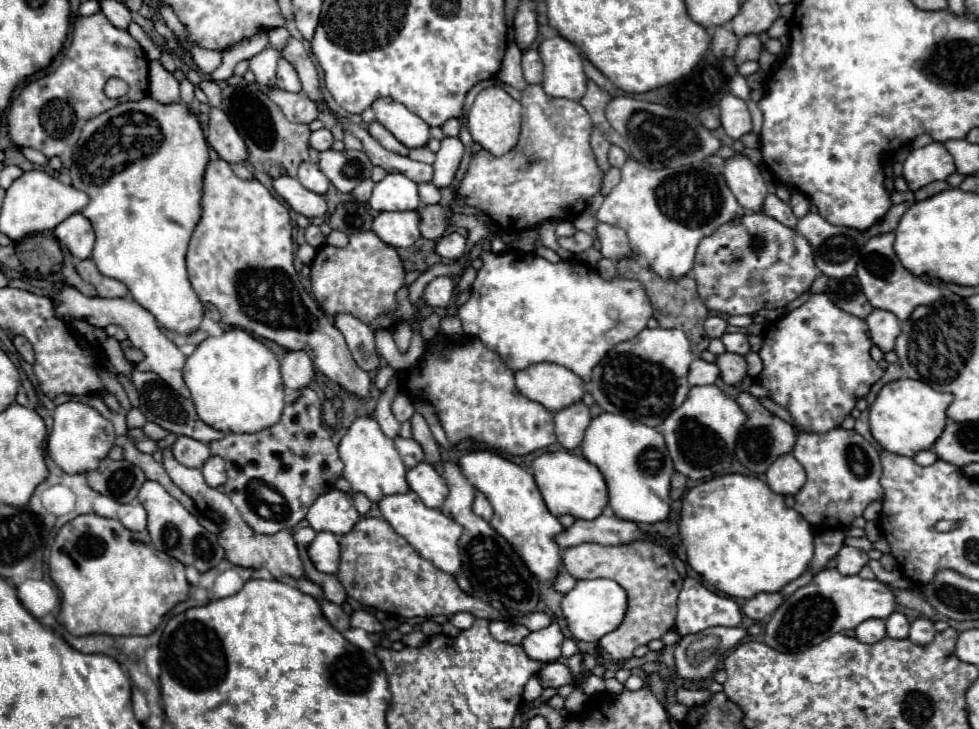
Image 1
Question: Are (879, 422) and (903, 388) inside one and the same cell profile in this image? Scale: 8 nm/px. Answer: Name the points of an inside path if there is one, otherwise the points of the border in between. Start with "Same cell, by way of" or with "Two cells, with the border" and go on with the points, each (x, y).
Same cell, by way of (896, 425)

